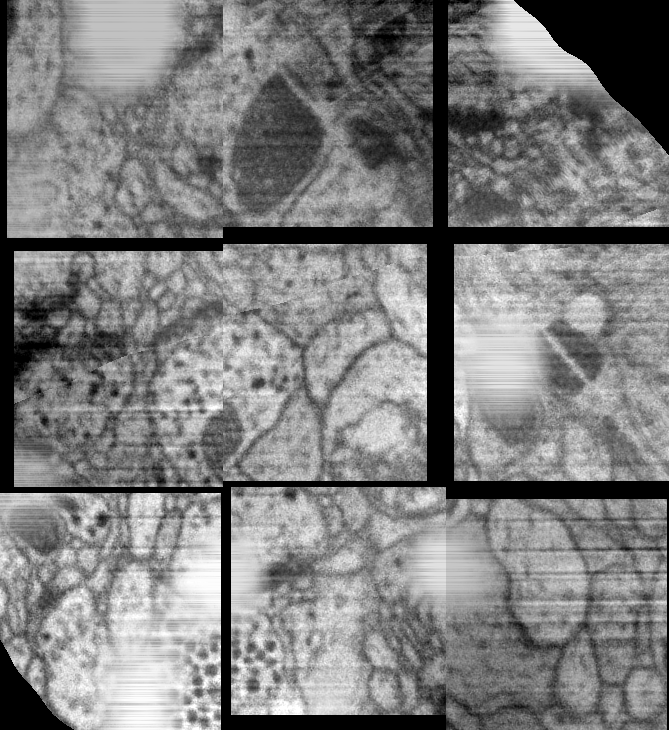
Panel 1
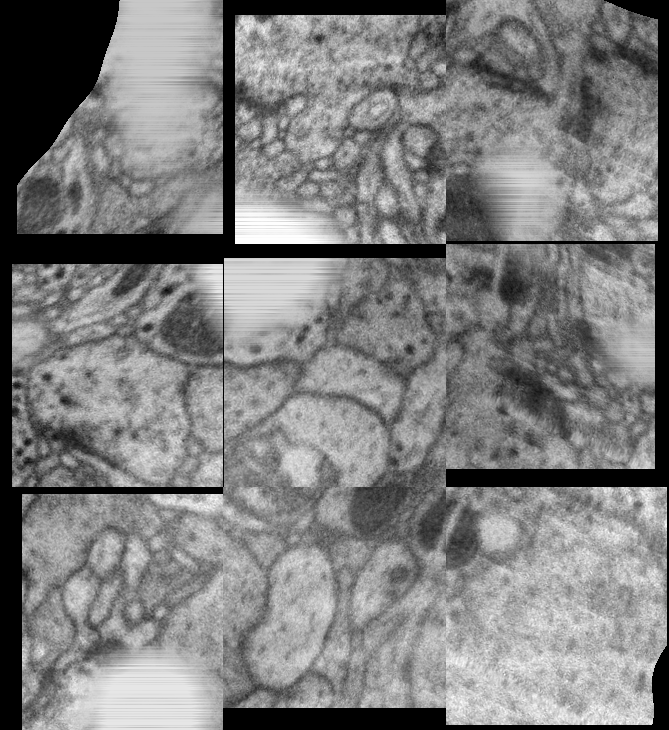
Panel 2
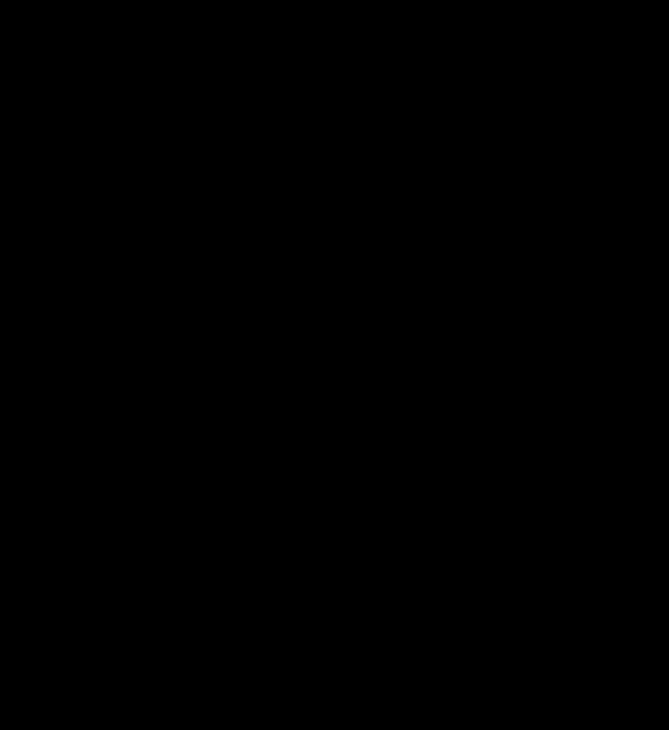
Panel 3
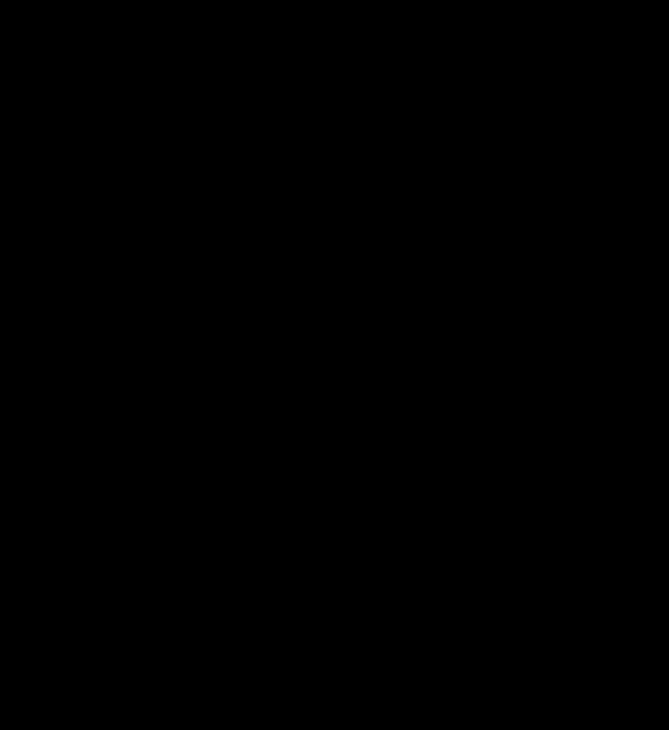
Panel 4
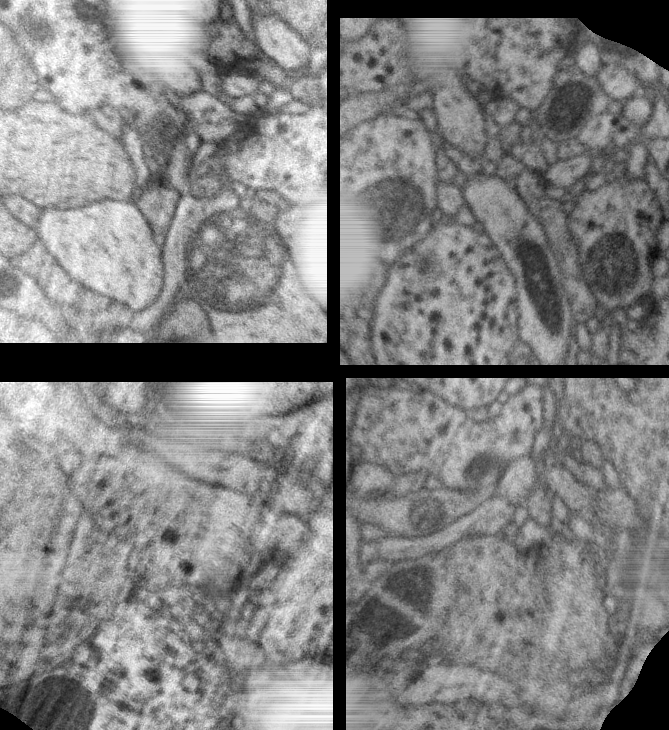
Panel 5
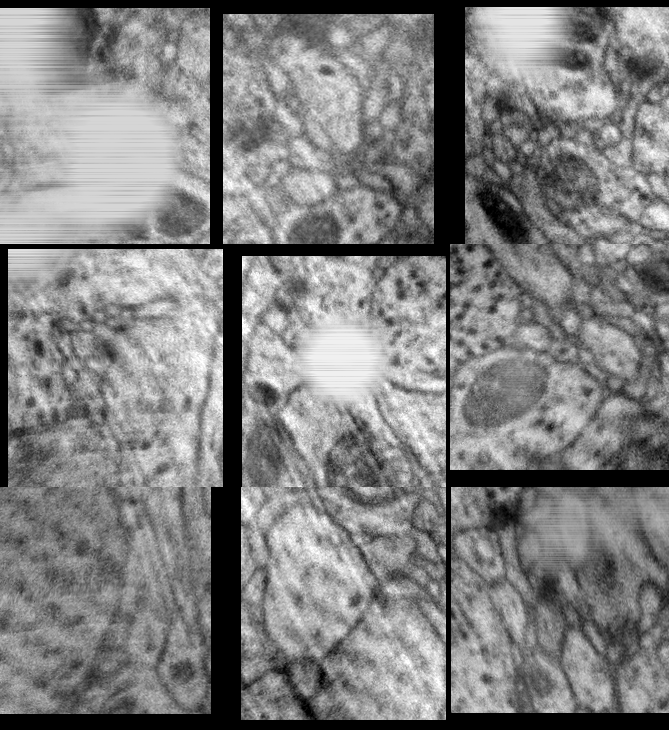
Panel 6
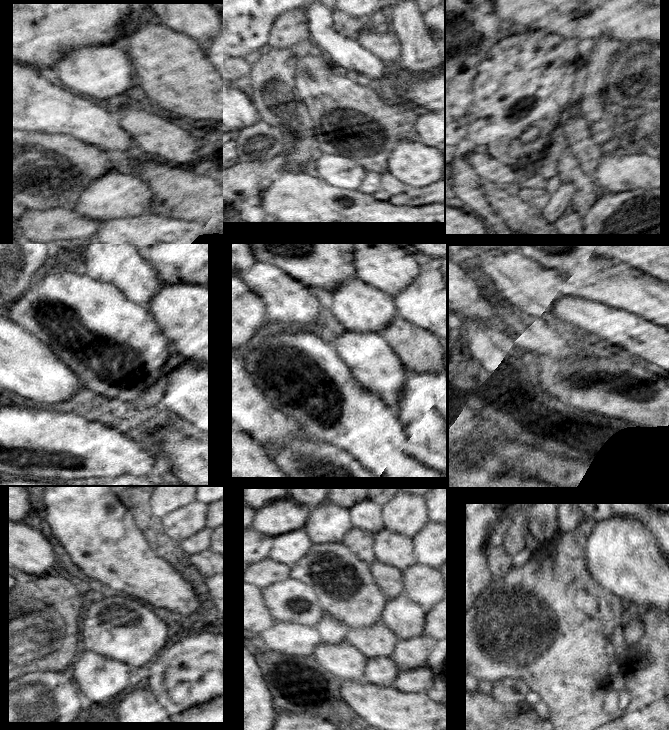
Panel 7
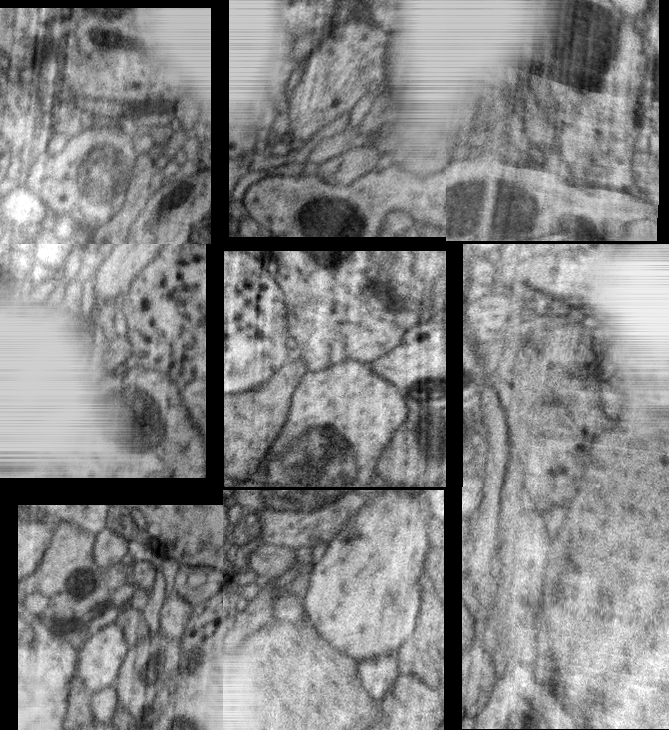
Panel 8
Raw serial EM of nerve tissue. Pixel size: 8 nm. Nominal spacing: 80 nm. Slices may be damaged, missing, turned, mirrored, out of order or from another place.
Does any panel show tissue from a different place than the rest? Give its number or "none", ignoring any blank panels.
7

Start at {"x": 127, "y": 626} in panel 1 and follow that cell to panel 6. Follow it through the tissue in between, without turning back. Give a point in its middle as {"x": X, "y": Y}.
{"x": 613, "y": 349}

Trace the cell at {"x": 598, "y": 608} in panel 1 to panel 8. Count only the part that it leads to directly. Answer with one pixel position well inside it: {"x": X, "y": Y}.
{"x": 408, "y": 717}

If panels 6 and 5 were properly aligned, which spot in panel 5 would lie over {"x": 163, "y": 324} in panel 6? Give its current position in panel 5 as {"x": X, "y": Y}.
{"x": 261, "y": 554}

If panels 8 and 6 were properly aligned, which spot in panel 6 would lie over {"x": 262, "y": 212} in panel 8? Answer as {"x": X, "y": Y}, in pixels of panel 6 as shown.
{"x": 377, "y": 228}

